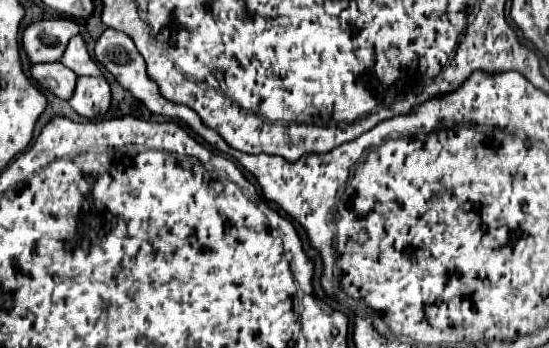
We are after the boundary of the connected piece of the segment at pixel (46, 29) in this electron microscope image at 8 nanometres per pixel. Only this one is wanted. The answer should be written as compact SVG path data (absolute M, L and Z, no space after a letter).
M46 19L32 23L24 31L24 51L32 63L58 63L68 39L80 33L72 19Z

